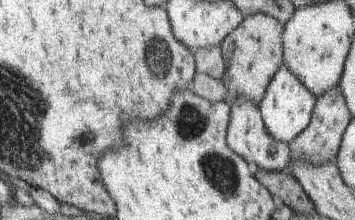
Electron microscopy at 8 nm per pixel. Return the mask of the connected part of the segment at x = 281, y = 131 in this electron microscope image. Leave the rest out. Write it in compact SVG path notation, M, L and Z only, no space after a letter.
M281 66L281 70L275 76L260 104L261 112L264 114L265 126L269 134L279 140L291 144L309 128L312 122L314 110L316 109L316 96L293 74L287 66Z

